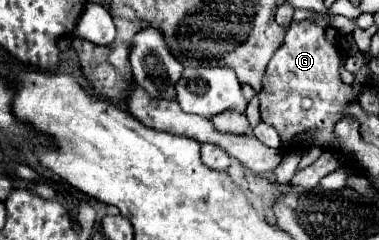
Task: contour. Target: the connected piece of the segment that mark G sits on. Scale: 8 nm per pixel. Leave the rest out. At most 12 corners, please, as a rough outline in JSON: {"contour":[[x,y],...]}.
{"contour":[[326,18],[292,22],[266,66],[260,116],[284,146],[356,100]]}

